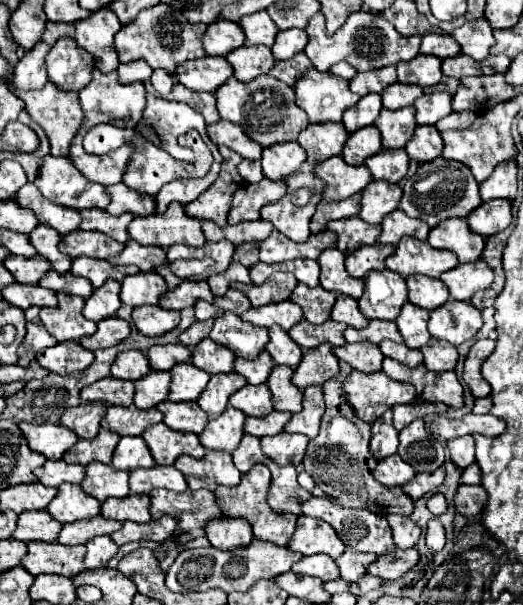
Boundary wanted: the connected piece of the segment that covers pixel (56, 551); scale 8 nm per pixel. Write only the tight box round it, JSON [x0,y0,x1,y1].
[21,541,85,577]

